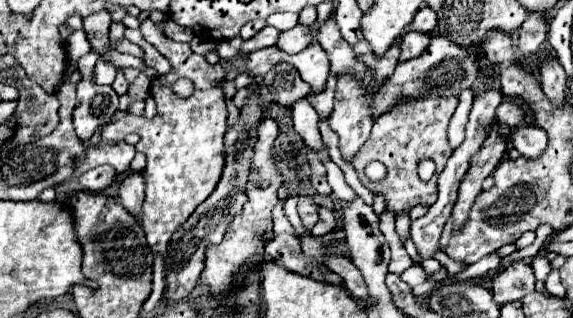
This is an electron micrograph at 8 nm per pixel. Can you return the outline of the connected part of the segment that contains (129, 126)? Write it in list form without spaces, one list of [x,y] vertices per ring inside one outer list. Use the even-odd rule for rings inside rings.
[[[151,19],[141,23],[141,33],[143,33],[145,41],[149,41],[171,63],[171,71],[167,75],[157,75],[151,81],[151,97],[157,103],[157,113],[153,119],[147,119],[143,115],[128,115],[119,121],[109,123],[103,129],[103,141],[121,141],[124,139],[124,135],[130,133],[141,135],[141,141],[137,143],[137,151],[143,151],[147,155],[147,169],[145,169],[147,185],[145,185],[145,203],[143,203],[143,217],[141,217],[143,229],[145,229],[151,251],[165,253],[175,229],[179,229],[179,225],[183,225],[183,221],[187,221],[187,217],[197,209],[197,205],[203,203],[213,193],[217,181],[221,179],[223,167],[225,167],[223,137],[227,133],[227,107],[225,107],[225,93],[223,93],[223,89],[219,89],[219,83],[225,79],[225,71],[223,71],[221,63],[209,65],[203,55],[193,53],[189,43],[177,43],[177,41],[169,39]],[[179,77],[187,77],[195,85],[195,93],[189,99],[181,99],[171,91],[171,85]]]

